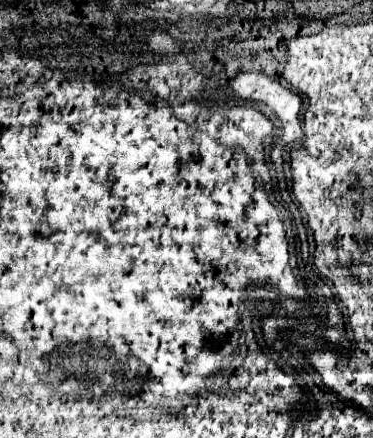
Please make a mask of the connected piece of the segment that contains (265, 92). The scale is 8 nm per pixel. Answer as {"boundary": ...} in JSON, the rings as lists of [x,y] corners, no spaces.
{"boundary":[[[239,73],[233,81],[233,91],[243,99],[265,101],[277,117],[283,121],[283,141],[299,143],[303,137],[299,123],[301,97],[291,89],[283,87],[279,81],[265,73]]]}

